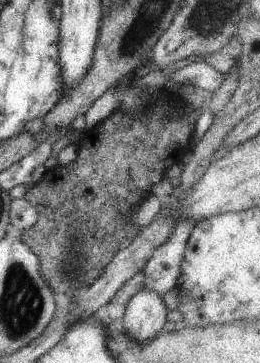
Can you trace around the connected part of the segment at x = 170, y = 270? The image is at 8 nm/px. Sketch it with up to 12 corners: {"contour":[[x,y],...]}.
{"contour":[[179,218],[142,269],[144,289],[163,296],[181,275],[196,221]]}

